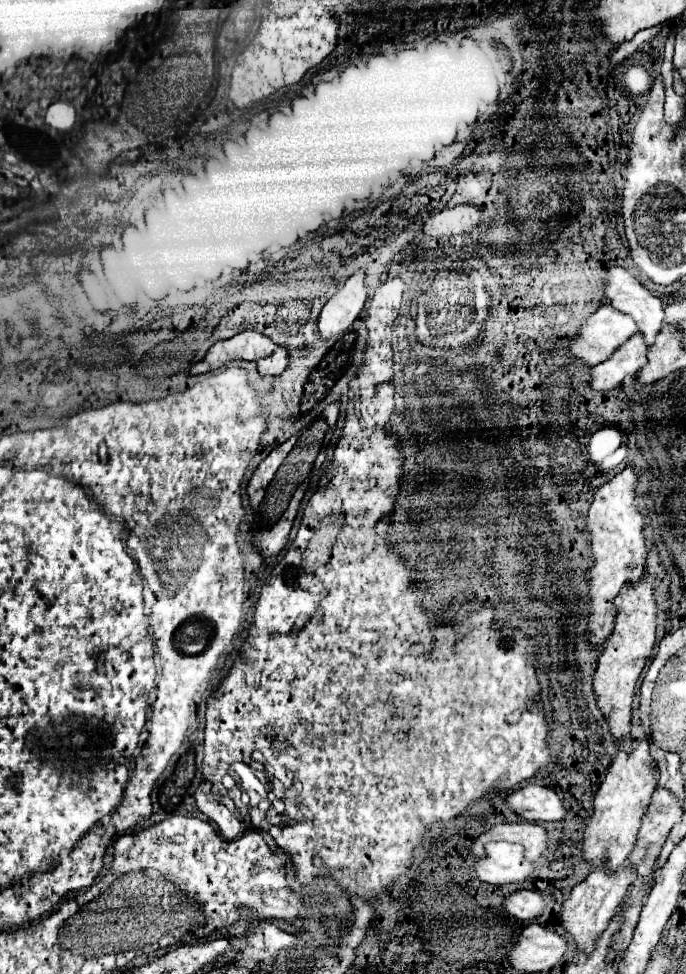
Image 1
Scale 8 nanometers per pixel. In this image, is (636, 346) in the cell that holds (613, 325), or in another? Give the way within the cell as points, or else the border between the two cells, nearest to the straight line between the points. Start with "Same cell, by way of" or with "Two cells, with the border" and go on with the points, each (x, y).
Two cells, with the border (593, 367), (601, 364), (604, 360), (608, 360), (637, 331)

